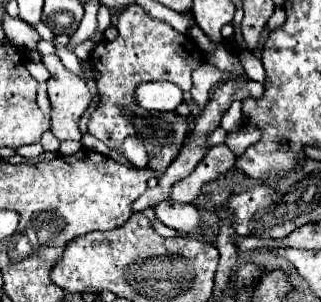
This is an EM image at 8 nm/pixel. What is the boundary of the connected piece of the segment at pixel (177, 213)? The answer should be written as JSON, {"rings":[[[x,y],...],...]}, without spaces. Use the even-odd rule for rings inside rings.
{"rings":[[[161,201],[153,207],[157,219],[183,233],[193,233],[199,235],[203,231],[203,221],[197,213],[197,209],[191,203],[175,203],[175,201]]]}

